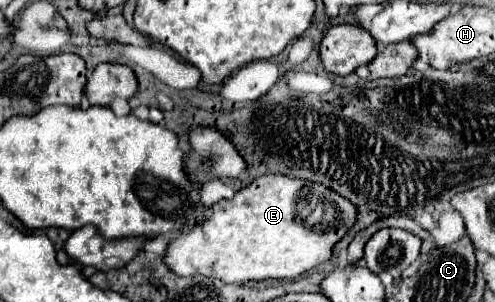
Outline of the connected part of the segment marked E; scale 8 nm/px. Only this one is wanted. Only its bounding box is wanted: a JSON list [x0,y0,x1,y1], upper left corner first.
[165,174,359,284]

